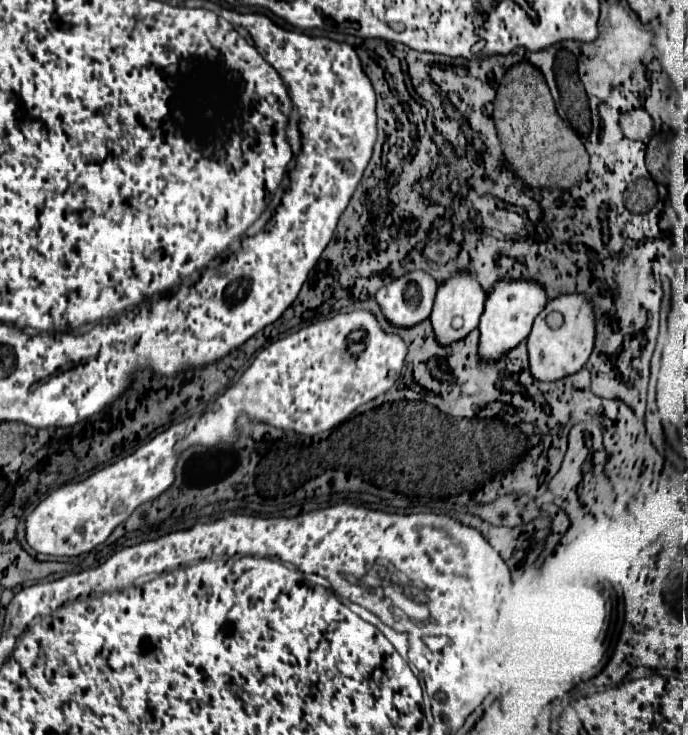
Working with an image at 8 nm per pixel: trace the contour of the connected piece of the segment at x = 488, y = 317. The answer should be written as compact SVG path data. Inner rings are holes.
M509 280L495 286L485 302L485 312L479 322L479 360L495 362L501 360L509 350L517 348L531 332L535 316L545 308L547 296L543 286L527 280Z

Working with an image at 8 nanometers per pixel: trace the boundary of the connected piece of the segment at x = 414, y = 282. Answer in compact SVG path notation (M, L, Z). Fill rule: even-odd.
M411 272L383 286L375 300L385 320L395 328L413 328L431 316L435 280L425 272Z

